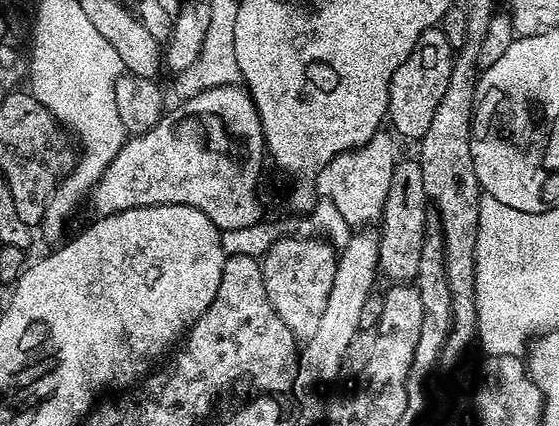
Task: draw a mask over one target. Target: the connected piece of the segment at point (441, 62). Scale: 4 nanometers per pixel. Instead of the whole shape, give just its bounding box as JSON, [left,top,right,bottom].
[388,28,455,140]

